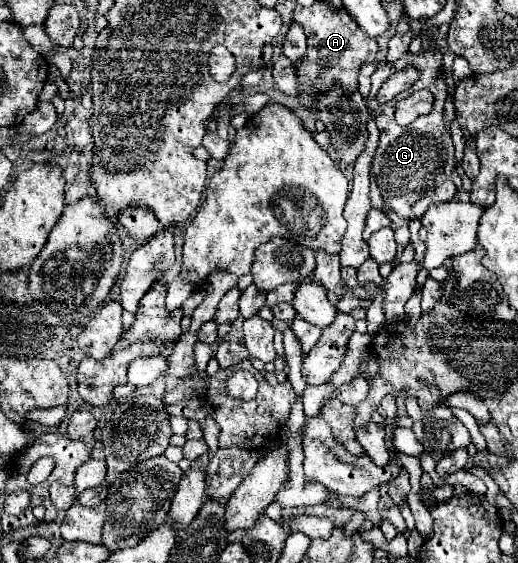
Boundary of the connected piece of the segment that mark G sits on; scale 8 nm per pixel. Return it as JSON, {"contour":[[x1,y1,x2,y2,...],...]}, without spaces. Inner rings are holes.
{"contour":[[436,49,434,53,422,51,420,55,404,55,404,59,396,64,382,61,376,69,376,73,371,76,370,107,376,113,376,123,380,129,380,147,376,149,372,171,378,177,378,187,382,191,382,199,388,209,398,213,400,217,422,217,426,209,434,203,440,201,450,201,456,195,456,185,452,183,452,169,454,169,454,143,452,143,452,133,444,123,444,103,448,97,446,83,442,79,442,53],[397,67,414,67,420,71,420,79,406,91,398,93,392,103,378,105,376,95,382,83,392,75],[418,89,430,89,434,95,434,107,430,115,418,117,414,123,408,127,398,127,394,121,394,103,400,99,406,99],[428,169,428,173,426,173]]}

